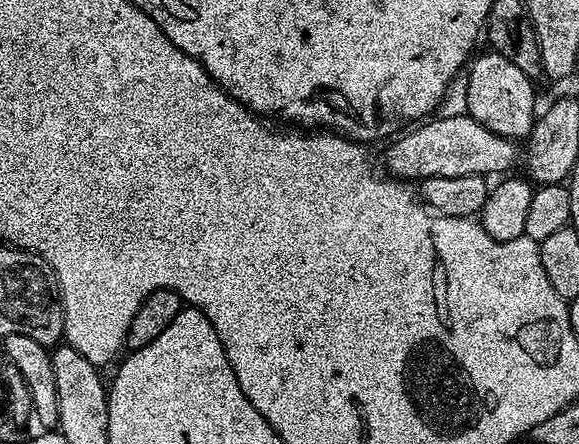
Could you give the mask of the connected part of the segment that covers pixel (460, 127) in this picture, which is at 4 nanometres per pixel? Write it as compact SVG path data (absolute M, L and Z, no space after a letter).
M461 113L454 117L434 116L410 128L413 130L403 134L398 141L391 142L385 153L388 176L406 183L417 183L426 177L455 179L455 175L479 175L489 179L492 178L492 173L508 174L512 170L509 168L519 161L518 142L512 137L487 131L483 123Z

